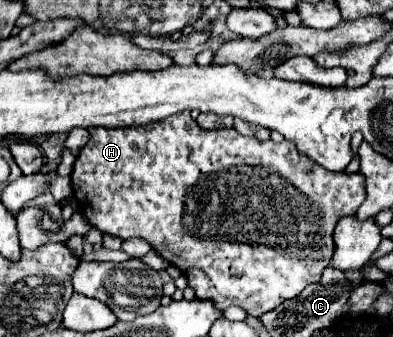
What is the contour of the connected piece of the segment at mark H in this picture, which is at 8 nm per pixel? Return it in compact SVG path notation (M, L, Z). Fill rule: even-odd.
M190 111L176 113L172 117L166 117L158 123L148 123L140 127L122 127L122 129L110 129L110 127L92 127L92 135L88 145L80 151L74 163L72 171L72 191L78 201L78 207L82 215L90 221L92 227L96 227L102 233L120 237L120 239L130 239L130 237L140 237L146 239L170 265L178 267L184 277L188 279L188 285L194 289L196 299L202 301L212 301L214 307L220 311L236 305L242 307L248 315L260 317L272 309L276 309L282 301L298 297L306 285L318 283L322 277L322 271L330 265L332 255L334 255L334 227L344 215L356 215L358 207L366 199L364 191L364 181L360 179L360 173L348 175L348 173L332 173L320 167L316 161L310 157L302 155L296 147L296 143L284 139L282 143L270 141L258 141L254 137L242 137L236 129L216 129L216 131L206 131L202 129L192 117Z

